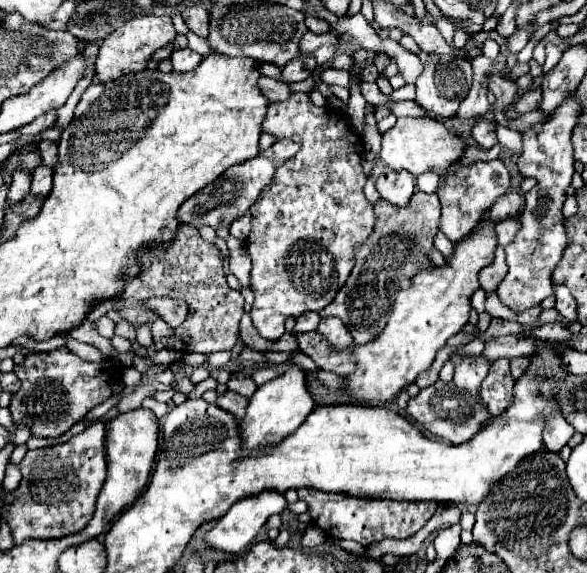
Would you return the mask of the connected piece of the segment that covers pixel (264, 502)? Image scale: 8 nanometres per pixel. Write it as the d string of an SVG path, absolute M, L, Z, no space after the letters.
M265 491L265 493L259 493L259 497L247 497L247 499L241 499L237 501L221 519L217 519L217 525L205 535L205 543L217 551L223 551L223 553L243 553L247 551L247 547L253 543L255 535L259 533L259 529L265 525L267 517L273 515L273 513L281 513L283 509L287 507L287 501L283 495L279 493L271 493L271 491Z

